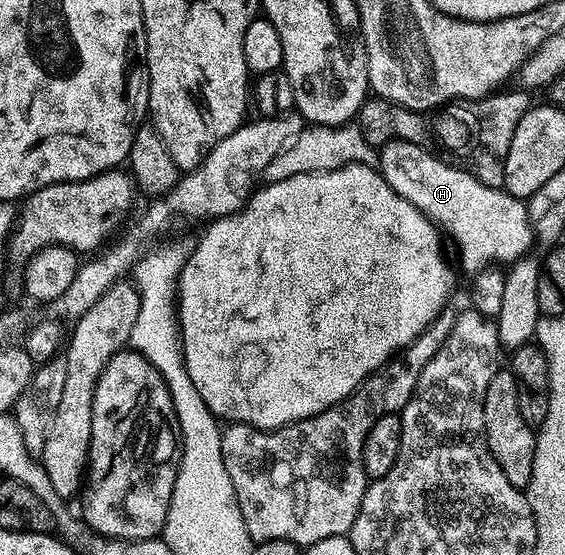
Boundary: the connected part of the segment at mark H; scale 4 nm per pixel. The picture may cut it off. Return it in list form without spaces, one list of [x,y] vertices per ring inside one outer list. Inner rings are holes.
[[[392,138],[378,152],[377,167],[400,198],[419,208],[448,240],[450,235],[451,242],[458,247],[458,260],[468,274],[491,266],[513,265],[536,243],[529,207],[519,197],[502,188],[484,186],[471,172],[447,162],[429,148]]]

